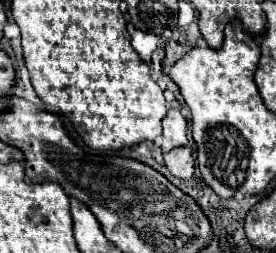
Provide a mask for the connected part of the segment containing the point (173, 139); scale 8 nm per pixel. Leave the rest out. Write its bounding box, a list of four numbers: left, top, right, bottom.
[161,110,187,152]

